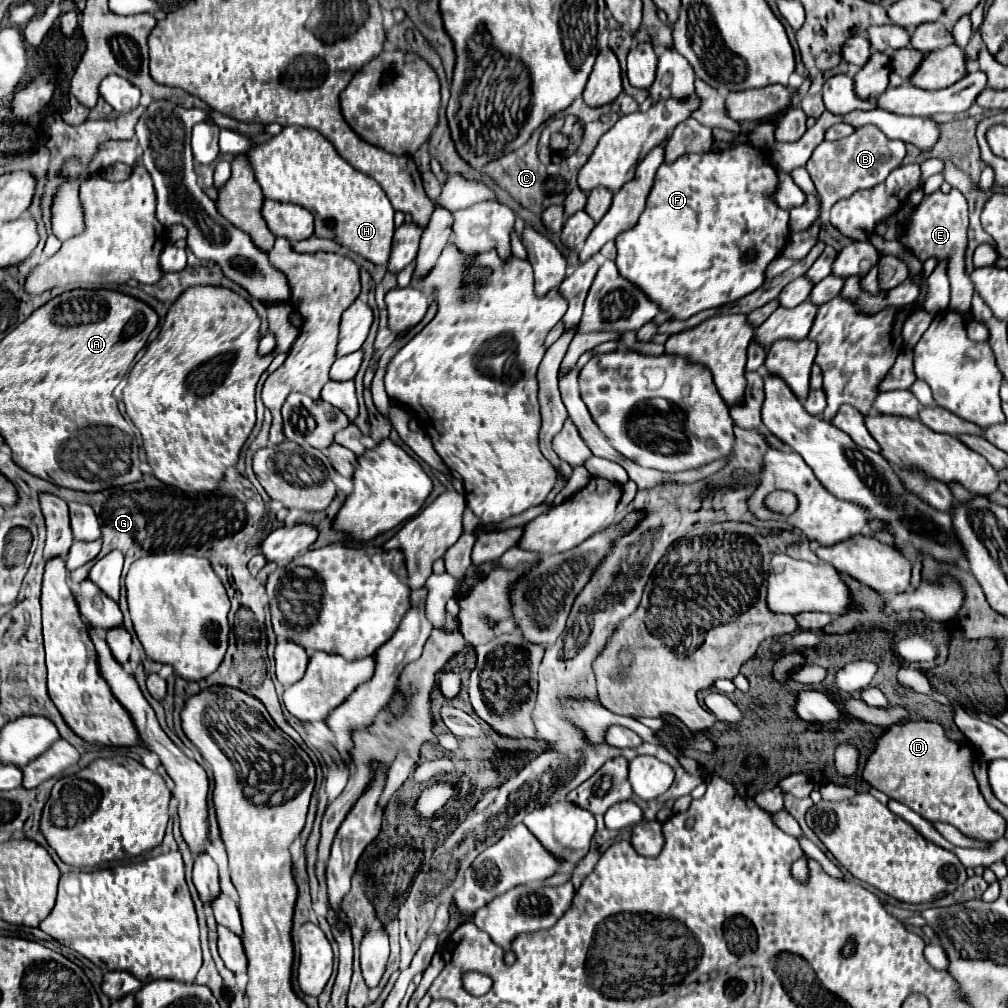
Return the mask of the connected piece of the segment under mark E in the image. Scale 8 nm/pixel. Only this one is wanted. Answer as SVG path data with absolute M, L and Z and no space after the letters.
M951 189L949 193L935 191L925 195L923 201L915 207L909 217L909 225L903 229L899 243L909 249L921 263L929 257L937 261L947 261L947 277L951 283L951 300L948 308L953 311L969 311L973 297L973 281L965 271L965 249L967 249L967 229L969 229L969 209L967 199L959 189Z

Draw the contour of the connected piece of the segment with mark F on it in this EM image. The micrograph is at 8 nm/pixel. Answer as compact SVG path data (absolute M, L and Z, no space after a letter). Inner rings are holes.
M749 143L723 151L687 153L671 165L663 163L657 169L655 185L637 227L617 239L615 263L619 273L631 283L637 283L637 287L659 303L663 311L671 313L675 321L689 319L703 309L731 303L755 291L755 287L765 283L767 265L783 251L789 239L789 211L773 201L777 183L777 169L769 157ZM747 249L757 249L757 259L751 263L743 261Z

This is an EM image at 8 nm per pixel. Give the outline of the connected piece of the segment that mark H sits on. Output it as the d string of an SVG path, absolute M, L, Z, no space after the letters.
M285 127L267 143L251 149L249 161L267 199L295 203L313 213L317 237L333 239L375 265L387 265L395 211L385 191L375 179L351 167L319 131Z

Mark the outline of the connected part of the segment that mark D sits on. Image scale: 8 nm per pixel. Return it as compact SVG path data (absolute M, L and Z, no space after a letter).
M895 723L877 741L877 749L863 769L863 779L927 821L949 823L973 839L997 841L1005 833L1005 819L985 803L973 775L973 763L975 747L951 741L939 723Z

